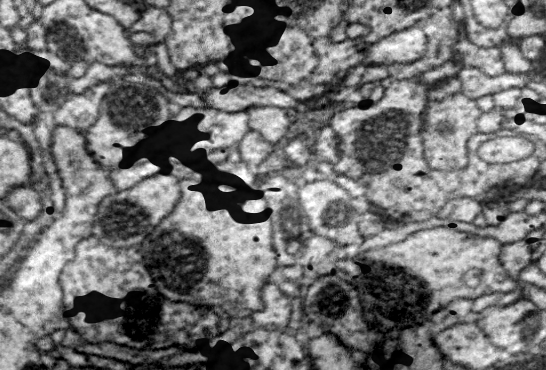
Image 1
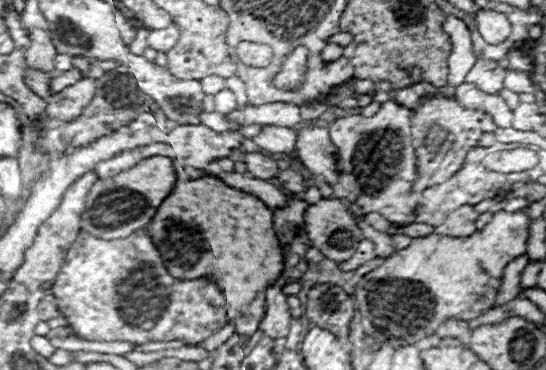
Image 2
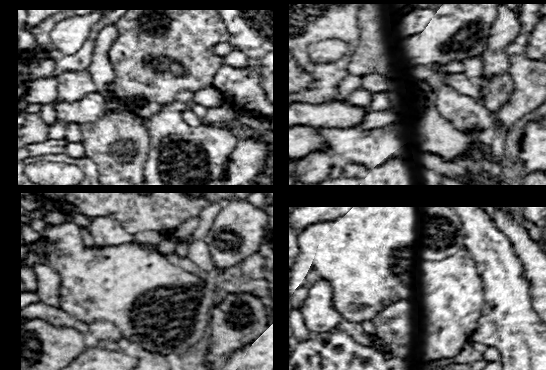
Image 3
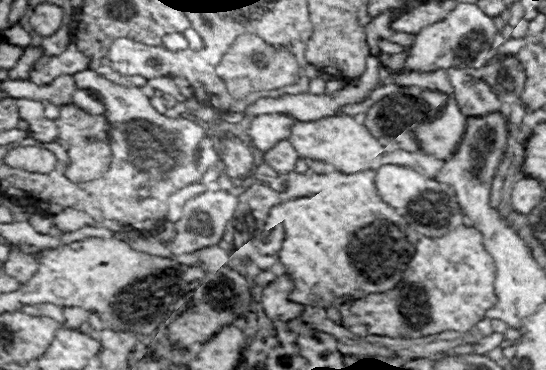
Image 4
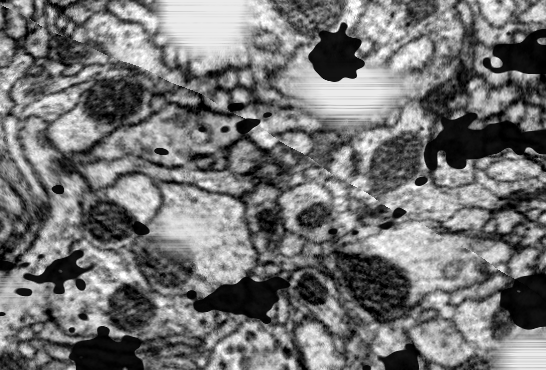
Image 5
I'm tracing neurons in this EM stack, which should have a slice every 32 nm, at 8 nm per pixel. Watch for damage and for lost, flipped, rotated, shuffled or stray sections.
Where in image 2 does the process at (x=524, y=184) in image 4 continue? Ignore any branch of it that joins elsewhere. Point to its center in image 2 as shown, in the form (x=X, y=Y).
(x=9, y=180)

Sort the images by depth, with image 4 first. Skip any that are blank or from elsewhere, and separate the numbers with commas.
4, 1, 5, 3, 2

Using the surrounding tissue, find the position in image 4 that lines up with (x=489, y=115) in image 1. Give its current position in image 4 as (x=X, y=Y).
(x=46, y=125)

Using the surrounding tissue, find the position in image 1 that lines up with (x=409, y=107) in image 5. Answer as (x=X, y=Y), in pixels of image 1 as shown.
(x=394, y=87)

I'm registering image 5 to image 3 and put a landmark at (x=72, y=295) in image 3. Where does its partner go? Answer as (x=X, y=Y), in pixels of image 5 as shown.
(x=470, y=264)

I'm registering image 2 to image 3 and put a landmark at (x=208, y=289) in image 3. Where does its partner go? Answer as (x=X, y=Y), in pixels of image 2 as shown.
(x=358, y=281)

